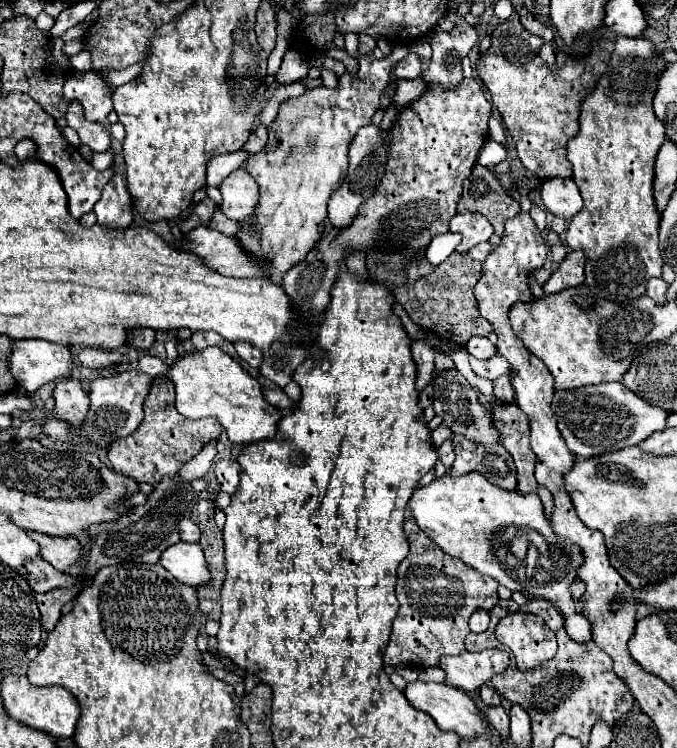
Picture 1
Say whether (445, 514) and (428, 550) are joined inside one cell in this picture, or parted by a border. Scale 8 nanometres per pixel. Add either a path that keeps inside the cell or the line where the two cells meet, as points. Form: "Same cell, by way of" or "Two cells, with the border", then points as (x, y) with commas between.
Two cells, with the border (413, 518), (420, 531), (425, 532), (437, 546), (443, 549), (443, 552), (446, 552), (453, 558), (462, 560), (466, 564)

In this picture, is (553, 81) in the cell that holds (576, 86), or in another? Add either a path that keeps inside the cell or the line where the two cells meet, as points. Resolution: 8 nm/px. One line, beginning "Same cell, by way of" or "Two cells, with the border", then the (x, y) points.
Same cell, by way of (575, 91)

